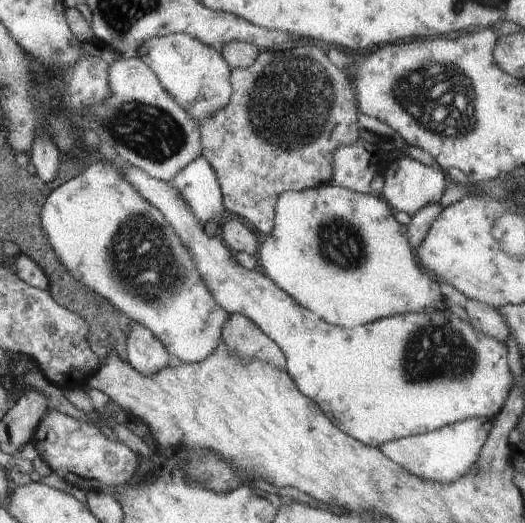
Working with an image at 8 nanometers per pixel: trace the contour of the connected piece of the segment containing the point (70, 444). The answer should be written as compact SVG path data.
M50 411L37 424L32 440L38 454L48 462L52 472L76 488L106 491L128 483L138 470L138 454L123 442L115 443L104 436L96 425L91 425L69 414Z

